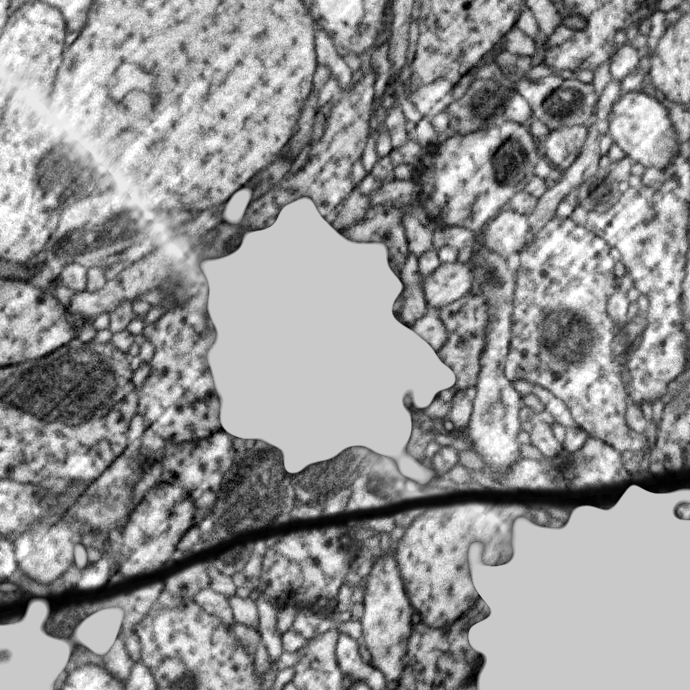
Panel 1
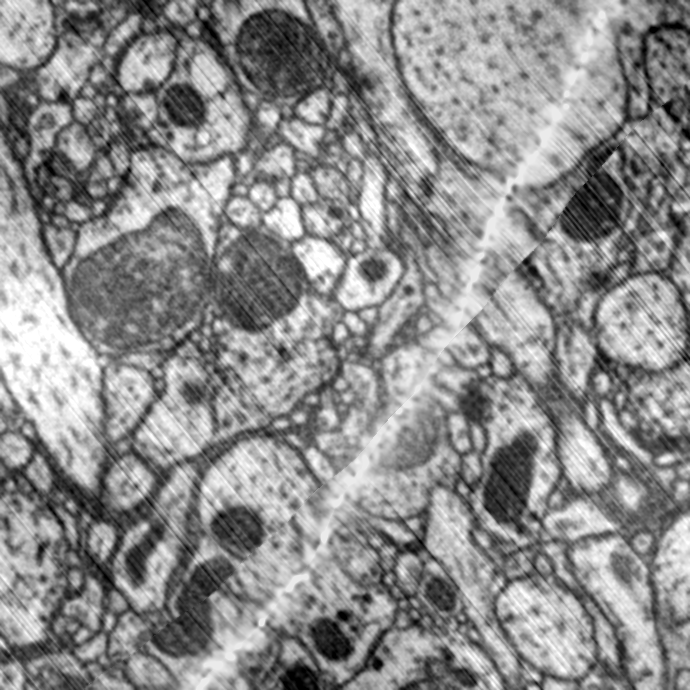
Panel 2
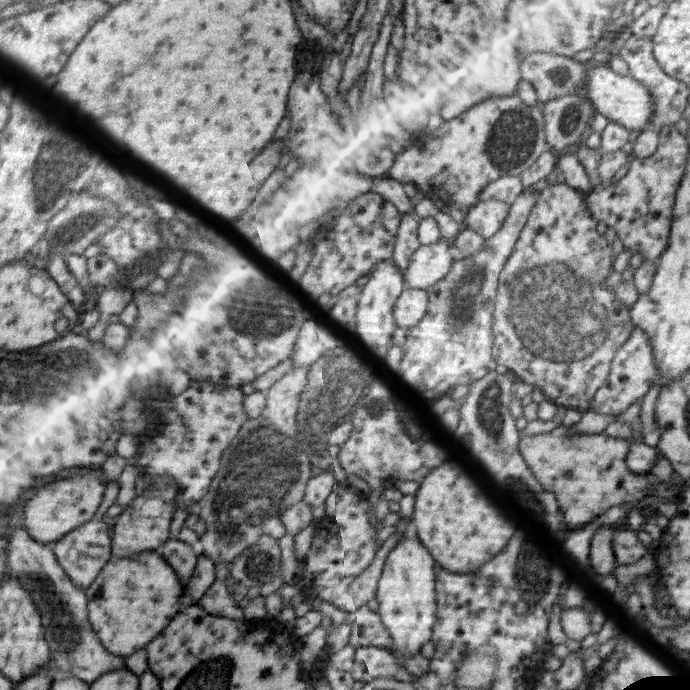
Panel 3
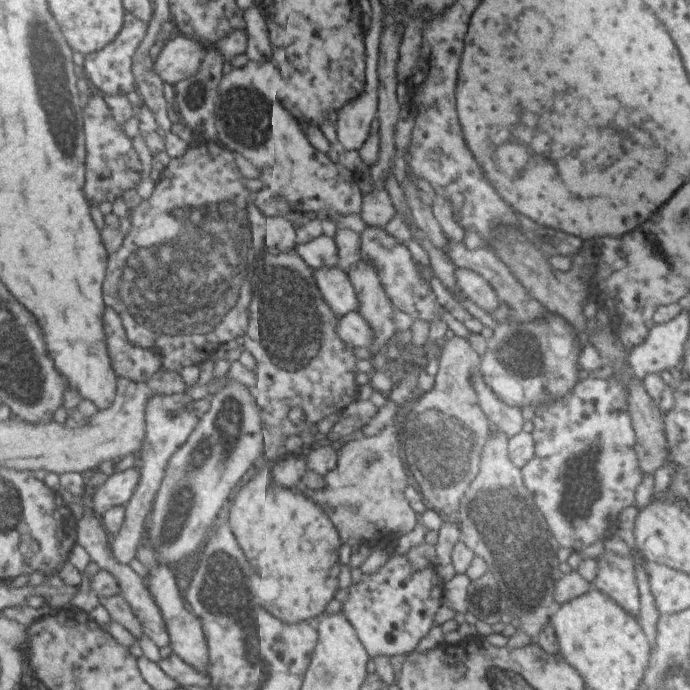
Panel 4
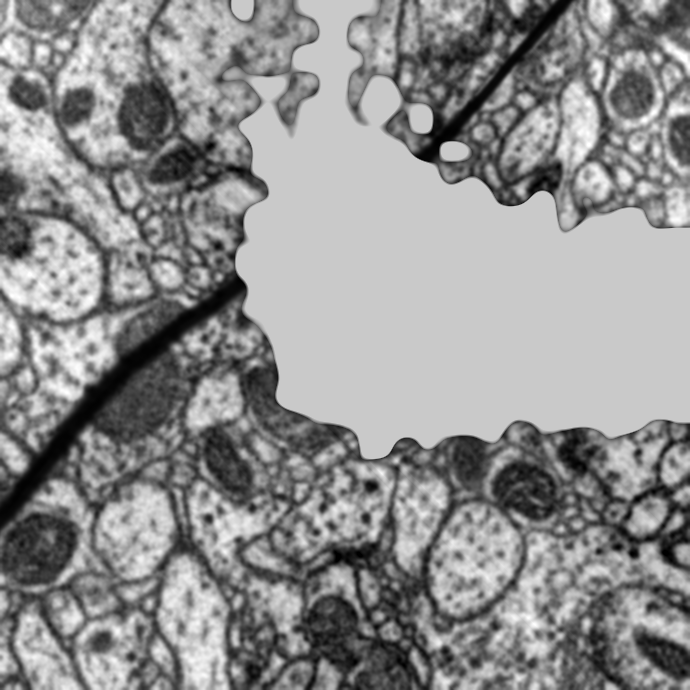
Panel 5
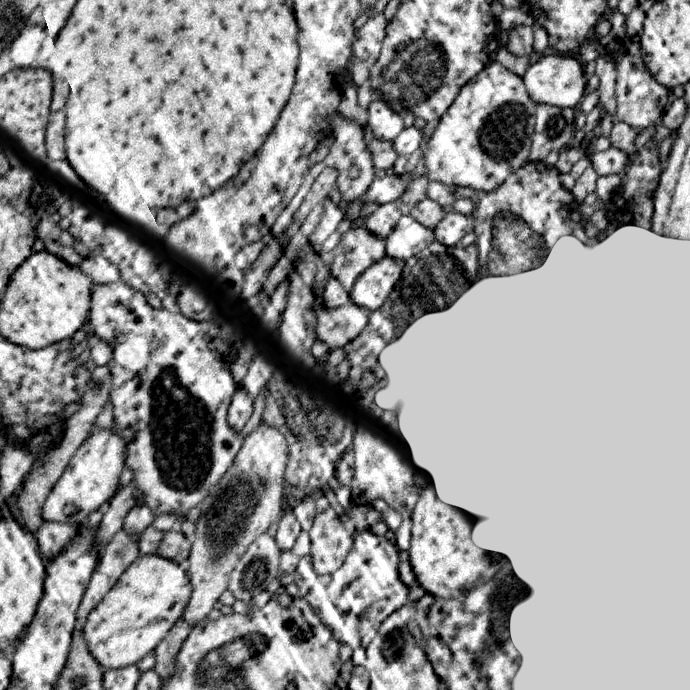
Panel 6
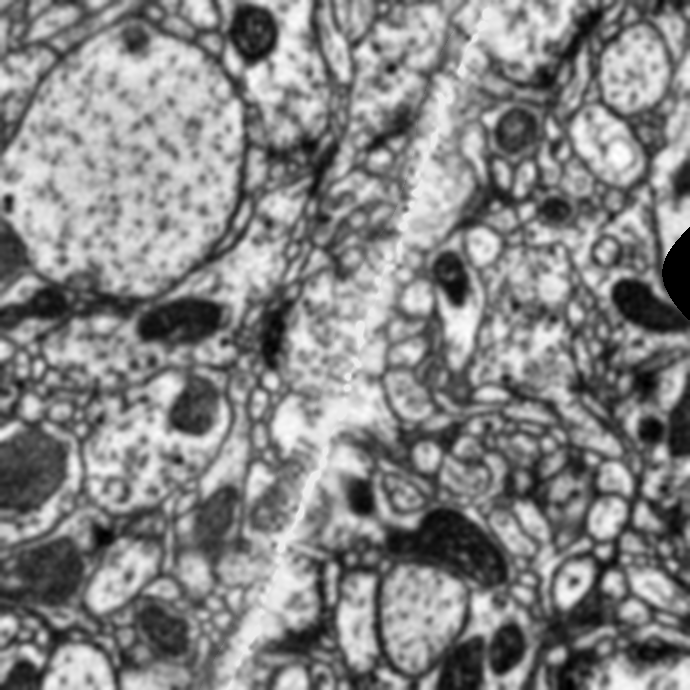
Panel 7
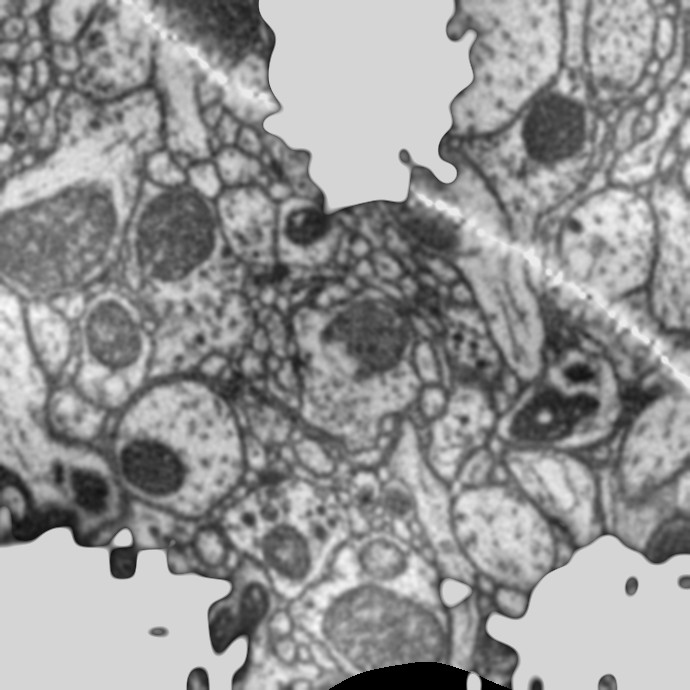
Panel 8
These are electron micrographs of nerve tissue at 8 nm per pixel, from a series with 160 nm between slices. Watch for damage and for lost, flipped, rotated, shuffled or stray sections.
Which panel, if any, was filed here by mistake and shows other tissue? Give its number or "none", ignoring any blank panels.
none

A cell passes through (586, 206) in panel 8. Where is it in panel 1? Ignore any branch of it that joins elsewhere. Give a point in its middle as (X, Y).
(3, 321)

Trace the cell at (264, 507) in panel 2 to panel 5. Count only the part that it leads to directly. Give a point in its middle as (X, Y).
(474, 558)

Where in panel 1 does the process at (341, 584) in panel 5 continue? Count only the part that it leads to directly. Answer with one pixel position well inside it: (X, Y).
(317, 674)

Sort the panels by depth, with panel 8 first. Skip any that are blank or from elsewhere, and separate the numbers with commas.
8, 2, 6, 4, 3, 1, 7, 5

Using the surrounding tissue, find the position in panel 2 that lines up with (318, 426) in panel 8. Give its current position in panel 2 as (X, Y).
(360, 514)

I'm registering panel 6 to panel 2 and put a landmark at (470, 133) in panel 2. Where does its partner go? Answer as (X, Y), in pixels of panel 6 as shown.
(213, 161)

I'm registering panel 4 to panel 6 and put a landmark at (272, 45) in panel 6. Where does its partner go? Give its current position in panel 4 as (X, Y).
(482, 73)

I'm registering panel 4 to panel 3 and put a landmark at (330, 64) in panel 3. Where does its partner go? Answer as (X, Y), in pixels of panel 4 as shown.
(420, 83)

